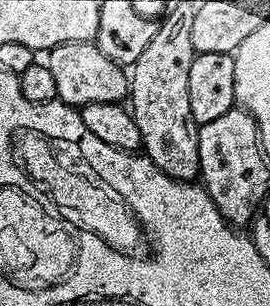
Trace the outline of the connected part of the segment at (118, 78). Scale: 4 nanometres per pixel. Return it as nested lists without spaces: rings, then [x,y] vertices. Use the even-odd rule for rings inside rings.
[[[97,41],[53,46],[45,55],[44,61],[56,80],[59,102],[81,108],[90,104],[121,103],[127,97],[130,88],[127,71],[106,56],[98,47]]]

